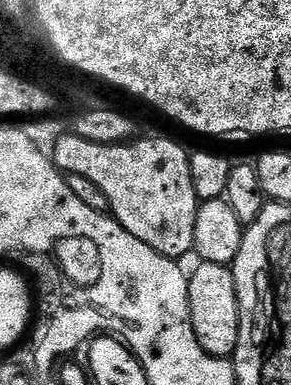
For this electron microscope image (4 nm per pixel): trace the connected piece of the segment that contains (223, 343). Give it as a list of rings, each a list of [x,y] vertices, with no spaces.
[[[199,261],[190,280],[190,315],[200,348],[217,358],[230,358],[240,336],[240,308],[234,271],[230,266]]]

